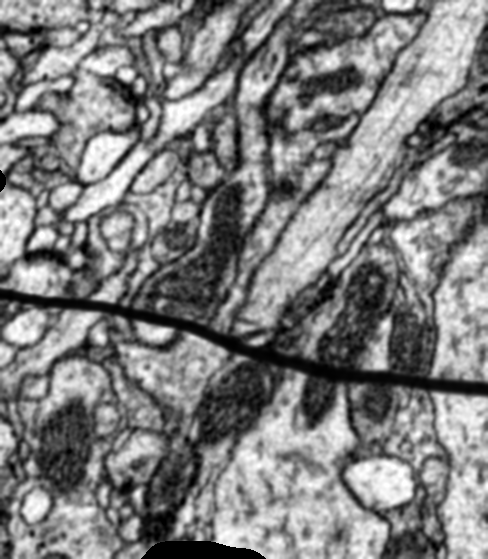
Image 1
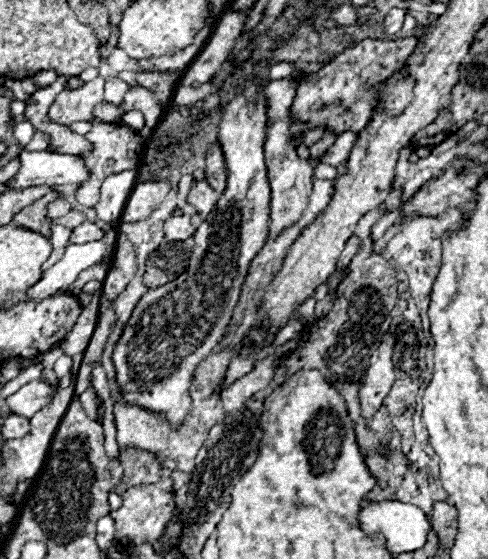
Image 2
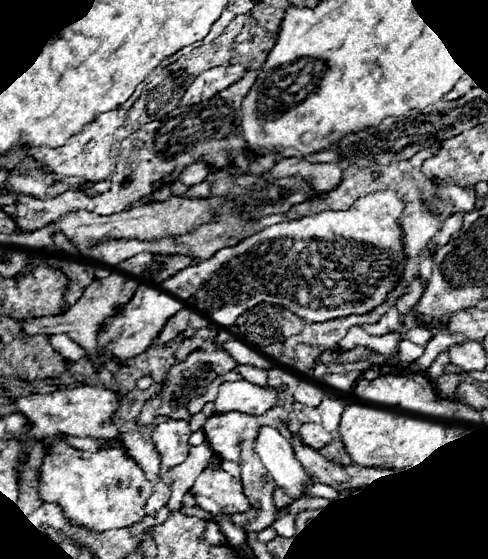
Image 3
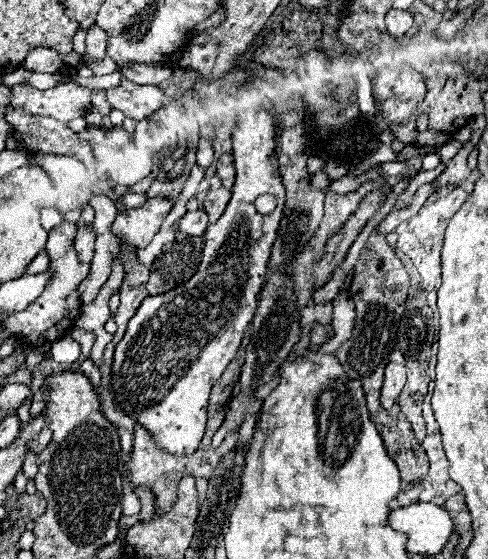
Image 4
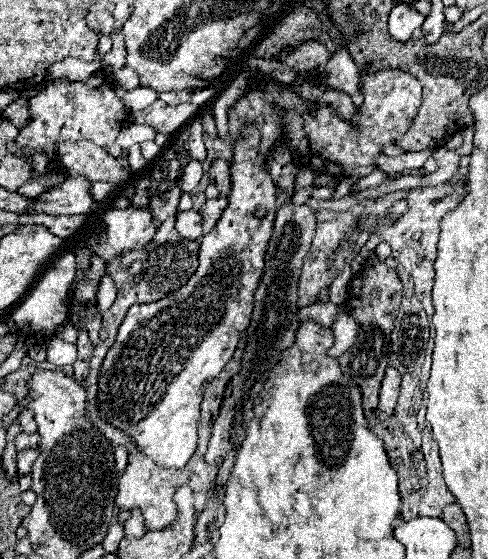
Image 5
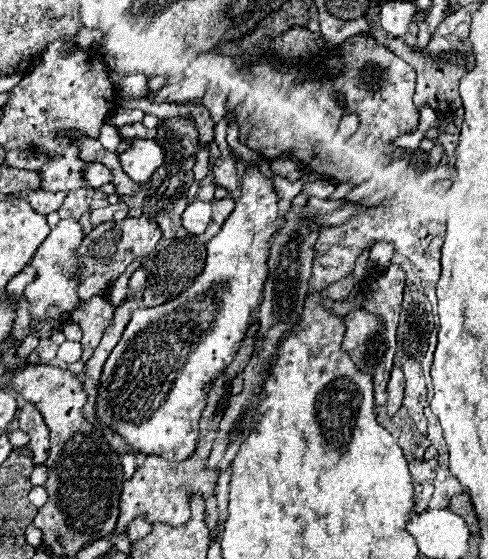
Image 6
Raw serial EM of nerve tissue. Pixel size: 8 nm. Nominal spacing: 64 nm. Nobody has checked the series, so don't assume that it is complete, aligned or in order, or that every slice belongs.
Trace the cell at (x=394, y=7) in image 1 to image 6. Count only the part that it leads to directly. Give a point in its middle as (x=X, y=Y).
(x=396, y=14)

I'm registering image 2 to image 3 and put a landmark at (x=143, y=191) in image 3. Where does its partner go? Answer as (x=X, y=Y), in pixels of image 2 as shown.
(x=349, y=261)

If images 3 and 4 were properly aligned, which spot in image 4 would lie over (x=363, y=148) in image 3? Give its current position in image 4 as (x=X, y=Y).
(x=242, y=447)

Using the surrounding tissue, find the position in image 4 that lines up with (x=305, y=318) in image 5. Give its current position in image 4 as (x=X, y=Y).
(x=311, y=309)

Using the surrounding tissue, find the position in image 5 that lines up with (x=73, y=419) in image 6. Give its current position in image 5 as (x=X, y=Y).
(x=66, y=420)

